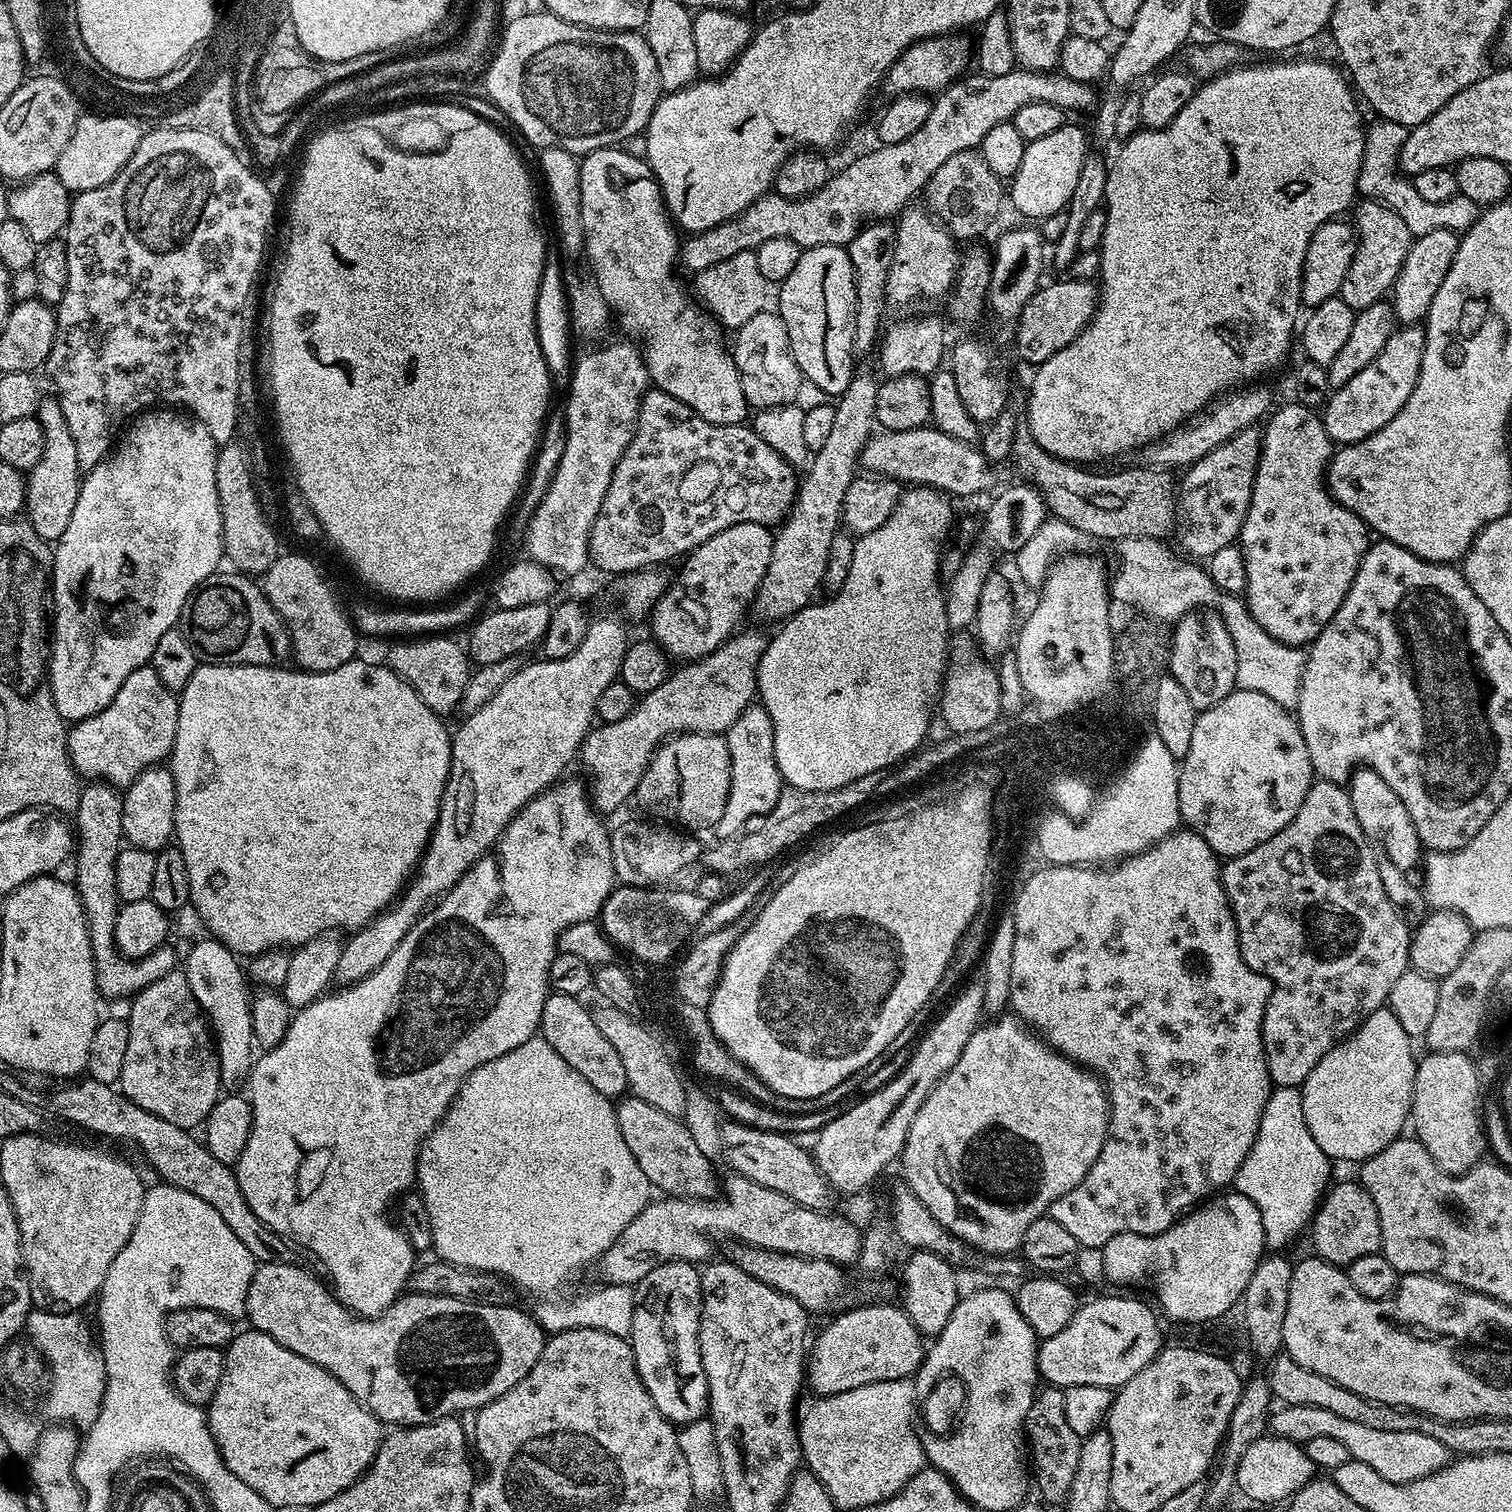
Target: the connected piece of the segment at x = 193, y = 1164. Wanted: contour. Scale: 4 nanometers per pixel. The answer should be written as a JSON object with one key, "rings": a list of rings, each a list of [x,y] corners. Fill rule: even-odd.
{"rings":[[[76,1078],[56,1087],[60,1088],[54,1089],[49,1096],[38,1100],[39,1107],[49,1117],[57,1116],[58,1119],[65,1120],[68,1124],[77,1124],[78,1127],[85,1128],[88,1132],[94,1132],[98,1136],[110,1136],[114,1140],[129,1140],[148,1159],[149,1166],[160,1175],[157,1177],[163,1183],[186,1190],[190,1194],[202,1198],[202,1202],[214,1206],[214,1210],[218,1210],[218,1215],[224,1219],[226,1226],[230,1226],[230,1230],[234,1230],[234,1235],[242,1241],[242,1246],[246,1246],[246,1250],[250,1250],[250,1254],[257,1262],[260,1264],[293,1263],[293,1245],[274,1230],[270,1230],[270,1226],[266,1226],[266,1222],[262,1222],[258,1218],[258,1214],[254,1214],[254,1210],[250,1210],[246,1198],[242,1198],[242,1190],[238,1186],[238,1178],[233,1165],[218,1162],[218,1158],[214,1158],[214,1154],[210,1154],[206,1145],[197,1137],[196,1140],[192,1137],[195,1135],[189,1129],[174,1126],[174,1122],[166,1122],[166,1118],[158,1118],[158,1114],[150,1114],[150,1110],[142,1110],[142,1106],[134,1106],[134,1102],[130,1102],[130,1098],[121,1094],[119,1087],[110,1084],[103,1084],[91,1078]]]}

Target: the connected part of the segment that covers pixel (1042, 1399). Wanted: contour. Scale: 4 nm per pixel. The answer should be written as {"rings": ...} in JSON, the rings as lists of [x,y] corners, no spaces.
{"rings":[[[1044,1386],[1037,1391],[1032,1400],[1030,1410],[1026,1414],[1024,1423],[1026,1433],[1026,1444],[1030,1449],[1030,1472],[1034,1477],[1034,1488],[1040,1491],[1039,1499],[1045,1505],[1063,1505],[1072,1494],[1072,1484],[1076,1481],[1078,1474],[1078,1462],[1080,1461],[1080,1442],[1081,1436],[1074,1434],[1070,1422],[1066,1422],[1066,1406],[1064,1405],[1064,1389],[1055,1386]]]}

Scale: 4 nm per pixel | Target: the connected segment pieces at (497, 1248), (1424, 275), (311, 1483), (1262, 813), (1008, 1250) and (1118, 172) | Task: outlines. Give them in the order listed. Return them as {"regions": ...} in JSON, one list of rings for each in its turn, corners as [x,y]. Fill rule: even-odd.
{"regions":[[[[533,1036],[522,1046],[502,1054],[502,1058],[478,1066],[464,1079],[454,1102],[420,1148],[415,1187],[426,1206],[432,1247],[439,1259],[473,1268],[475,1272],[491,1272],[505,1281],[513,1280],[536,1296],[554,1294],[556,1320],[543,1321],[545,1333],[593,1328],[631,1337],[631,1287],[604,1284],[587,1291],[583,1288],[567,1293],[556,1291],[560,1280],[577,1275],[579,1268],[587,1264],[595,1265],[610,1250],[622,1230],[650,1203],[654,1187],[622,1138],[616,1104],[598,1094],[543,1036]]],[[[1432,228],[1430,234],[1413,239],[1406,262],[1402,262],[1402,270],[1398,270],[1398,278],[1392,283],[1390,293],[1392,313],[1401,325],[1416,326],[1427,321],[1430,302],[1434,302],[1434,294],[1438,294],[1438,286],[1442,286],[1442,278],[1446,278],[1459,245],[1460,236],[1449,228]]],[[[255,1330],[247,1331],[241,1331],[233,1336],[231,1344],[224,1352],[222,1382],[218,1386],[214,1398],[206,1406],[208,1429],[222,1454],[222,1458],[228,1464],[228,1468],[234,1470],[234,1474],[238,1474],[238,1478],[242,1478],[242,1482],[246,1482],[246,1486],[250,1486],[250,1490],[258,1490],[258,1494],[262,1494],[262,1498],[266,1498],[266,1502],[270,1502],[273,1509],[315,1509],[316,1505],[342,1494],[342,1490],[349,1488],[357,1478],[368,1471],[368,1467],[374,1462],[376,1452],[380,1448],[382,1439],[381,1421],[376,1419],[373,1412],[364,1408],[358,1402],[358,1398],[354,1398],[354,1394],[350,1394],[350,1390],[346,1390],[346,1386],[342,1386],[342,1382],[338,1382],[338,1378],[334,1378],[329,1372],[322,1370],[322,1366],[294,1354],[294,1350],[286,1350],[286,1346],[274,1342],[274,1338],[270,1338],[270,1334],[262,1334]]],[[[1233,690],[1226,698],[1222,698],[1222,702],[1218,702],[1213,708],[1203,709],[1197,715],[1194,722],[1194,735],[1190,738],[1190,750],[1186,750],[1186,754],[1182,757],[1179,770],[1180,819],[1191,831],[1197,832],[1220,858],[1246,854],[1246,850],[1254,850],[1254,846],[1262,846],[1262,842],[1266,842],[1266,838],[1274,838],[1274,834],[1278,834],[1278,830],[1282,830],[1282,826],[1289,824],[1294,818],[1294,814],[1298,814],[1298,806],[1302,806],[1302,802],[1314,782],[1310,754],[1306,750],[1306,742],[1302,738],[1302,730],[1296,722],[1295,715],[1289,709],[1278,706],[1278,702],[1274,702],[1274,698],[1266,698],[1266,694],[1258,694],[1254,690]]],[[[1000,1014],[988,1021],[981,1023],[976,1029],[975,1034],[966,1043],[958,1062],[955,1062],[953,1068],[934,1085],[932,1092],[922,1102],[921,1108],[914,1114],[902,1153],[905,1180],[903,1183],[924,1206],[929,1208],[929,1212],[940,1221],[941,1226],[963,1240],[965,1244],[989,1256],[1010,1256],[1019,1253],[1026,1229],[1038,1217],[1045,1215],[1050,1205],[1058,1198],[1062,1198],[1062,1194],[1080,1185],[1086,1178],[1090,1166],[1094,1166],[1108,1137],[1110,1101],[1105,1081],[1097,1073],[1051,1048],[1048,1041],[1037,1035],[1019,1016]]],[[[1284,60],[1281,64],[1252,64],[1249,68],[1237,66],[1230,72],[1221,72],[1220,75],[1211,77],[1205,86],[1197,87],[1192,96],[1192,100],[1186,106],[1182,106],[1182,114],[1178,114],[1176,120],[1171,120],[1164,128],[1144,128],[1136,132],[1120,148],[1120,153],[1116,156],[1116,161],[1110,164],[1108,168],[1108,177],[1106,178],[1106,190],[1104,191],[1104,204],[1106,205],[1107,218],[1104,240],[1098,249],[1100,254],[1100,274],[1098,284],[1098,303],[1096,313],[1092,316],[1092,321],[1080,331],[1078,338],[1058,354],[1054,354],[1046,362],[1042,362],[1035,369],[1036,377],[1032,380],[1032,393],[1028,396],[1028,420],[1026,427],[1032,431],[1038,446],[1046,450],[1052,456],[1057,456],[1059,460],[1075,462],[1080,466],[1091,465],[1091,460],[1112,460],[1115,456],[1124,456],[1127,452],[1143,449],[1145,446],[1155,444],[1161,436],[1168,435],[1181,424],[1188,423],[1193,416],[1197,416],[1213,402],[1220,399],[1221,396],[1239,389],[1241,386],[1251,385],[1259,381],[1260,376],[1267,372],[1272,372],[1288,356],[1288,347],[1294,344],[1294,333],[1298,328],[1298,317],[1302,312],[1300,303],[1300,287],[1302,286],[1302,270],[1306,262],[1306,246],[1310,246],[1310,238],[1314,238],[1314,230],[1322,226],[1327,220],[1335,220],[1343,217],[1344,211],[1351,209],[1357,203],[1358,193],[1358,174],[1362,166],[1364,157],[1364,134],[1366,131],[1366,120],[1360,117],[1361,105],[1358,103],[1357,93],[1350,83],[1349,77],[1335,63],[1327,64],[1324,60]]]]}

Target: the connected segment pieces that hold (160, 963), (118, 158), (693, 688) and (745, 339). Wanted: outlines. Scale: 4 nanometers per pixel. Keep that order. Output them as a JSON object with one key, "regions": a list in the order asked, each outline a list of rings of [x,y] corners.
{"regions":[[[[88,782],[81,787],[78,798],[78,810],[74,813],[74,830],[78,835],[78,843],[74,848],[74,864],[76,860],[76,877],[74,883],[76,892],[80,895],[80,901],[84,907],[84,917],[88,923],[90,934],[90,946],[96,959],[96,990],[101,997],[125,996],[131,998],[141,992],[150,982],[158,982],[158,978],[166,978],[166,974],[177,971],[178,956],[171,946],[165,946],[146,954],[140,960],[129,960],[127,956],[116,948],[114,938],[114,926],[116,925],[116,913],[120,911],[122,903],[116,894],[116,859],[122,845],[125,843],[124,831],[122,830],[122,802],[124,797],[121,789],[114,788],[103,782]]],[[[87,114],[81,115],[70,142],[66,142],[66,150],[62,150],[58,158],[54,169],[56,177],[72,194],[106,186],[106,182],[114,179],[122,170],[122,166],[130,162],[138,146],[136,138],[137,132],[129,121],[116,120],[112,116],[102,116],[99,120],[93,120]]],[[[742,632],[725,640],[709,656],[681,663],[680,669],[677,672],[675,669],[669,674],[662,682],[662,686],[654,686],[654,690],[643,693],[635,701],[626,718],[621,718],[618,722],[597,723],[589,731],[588,737],[580,744],[578,760],[579,763],[584,763],[584,772],[588,775],[588,780],[586,779],[588,794],[597,812],[607,814],[635,797],[636,787],[646,766],[665,740],[686,732],[723,734],[734,724],[738,714],[742,714],[742,710],[746,710],[757,699],[756,671],[769,637],[763,636],[760,632]]],[[[771,310],[759,312],[738,328],[733,336],[730,351],[738,367],[742,392],[749,407],[754,410],[776,408],[795,401],[804,379],[792,356],[789,334],[779,313]]]]}

